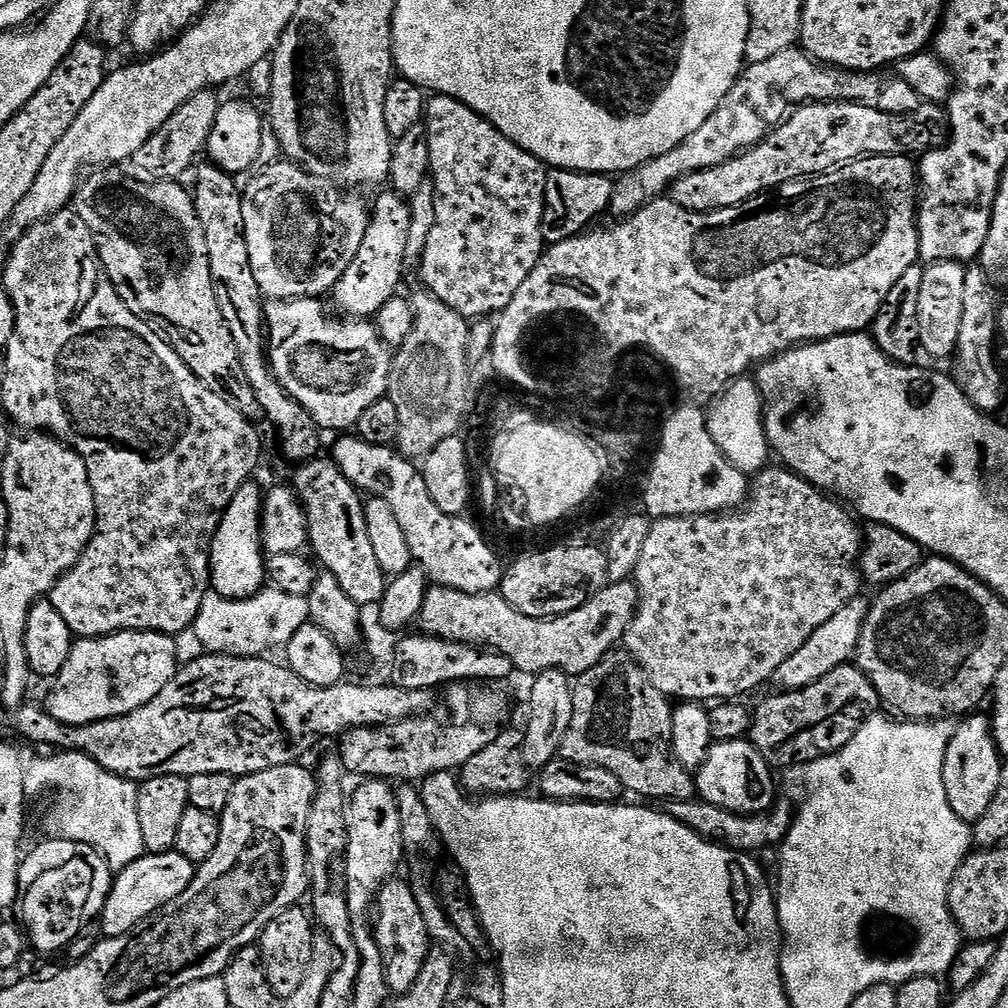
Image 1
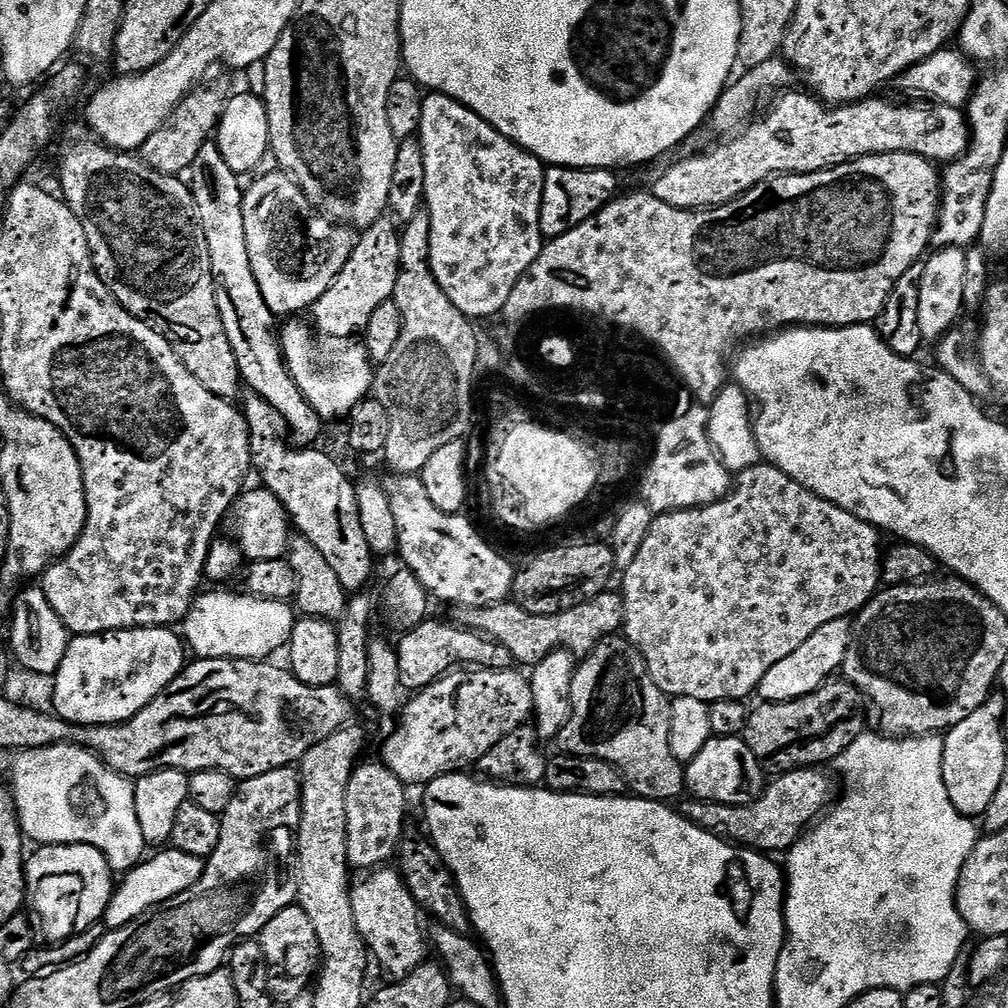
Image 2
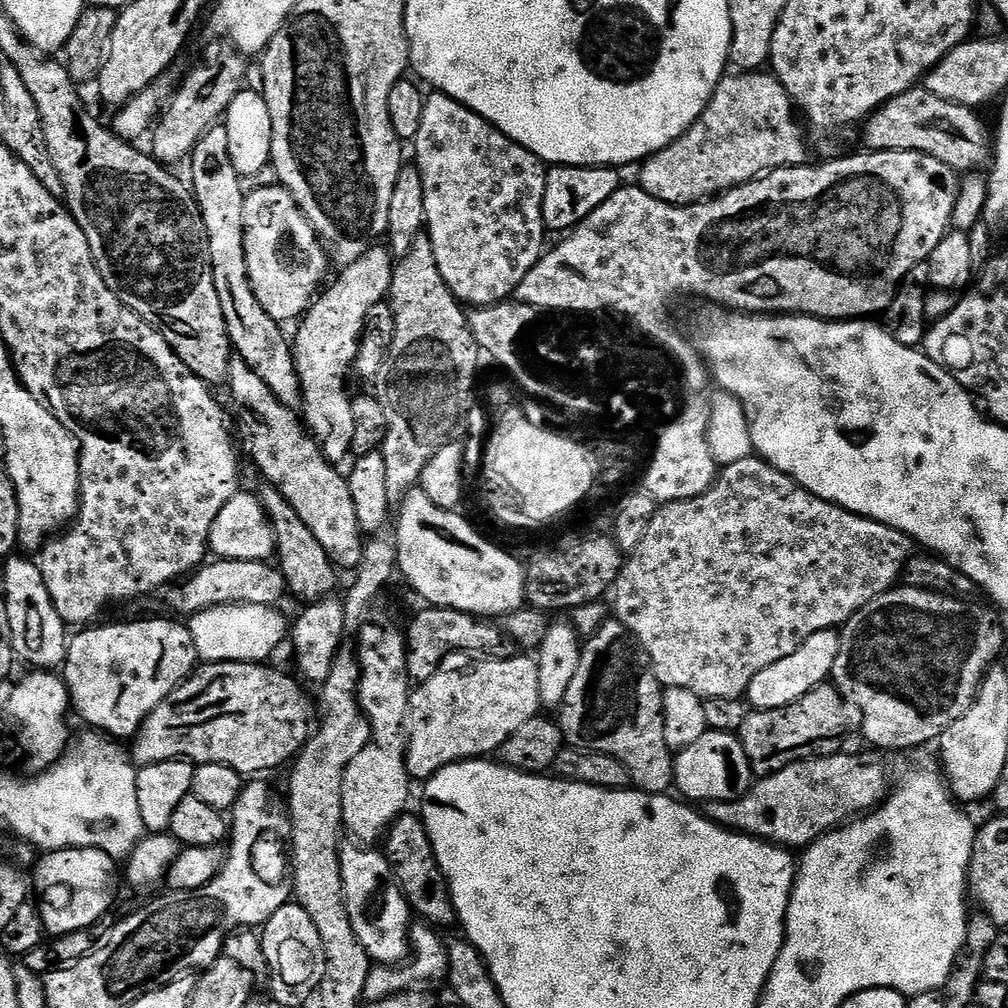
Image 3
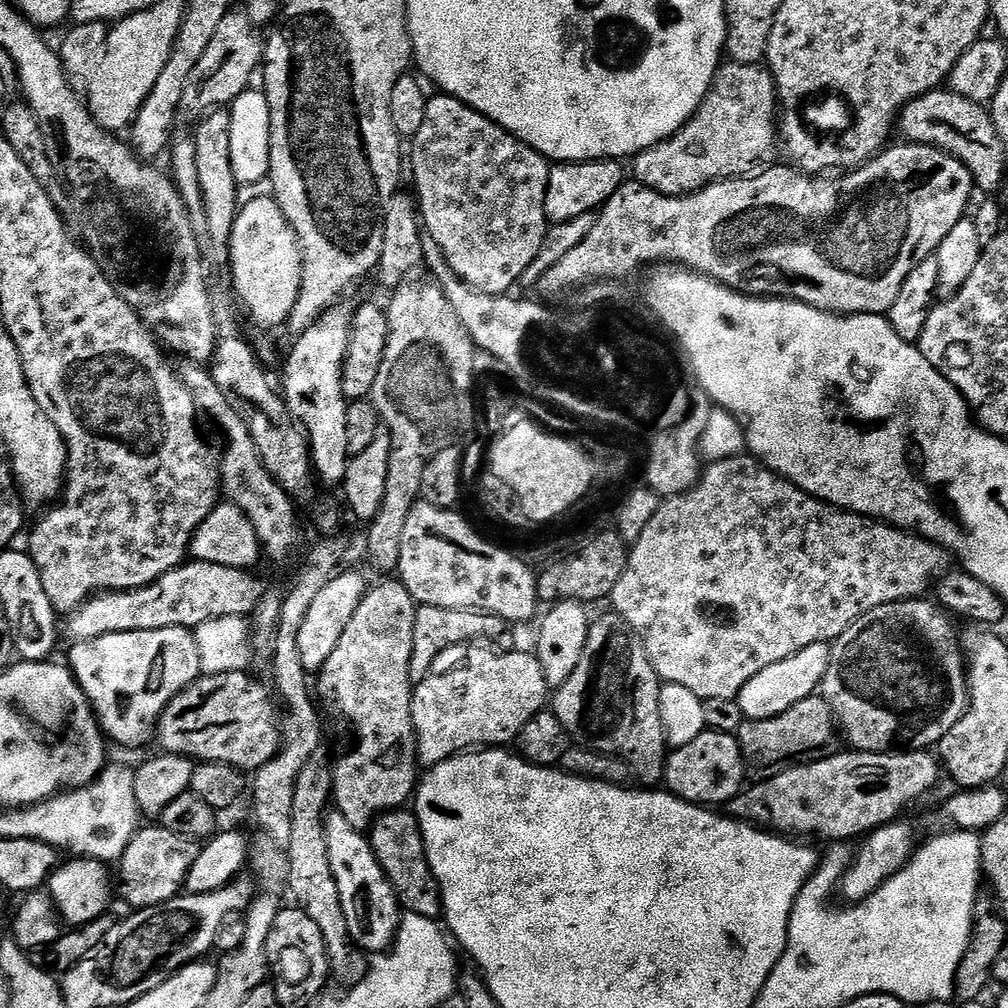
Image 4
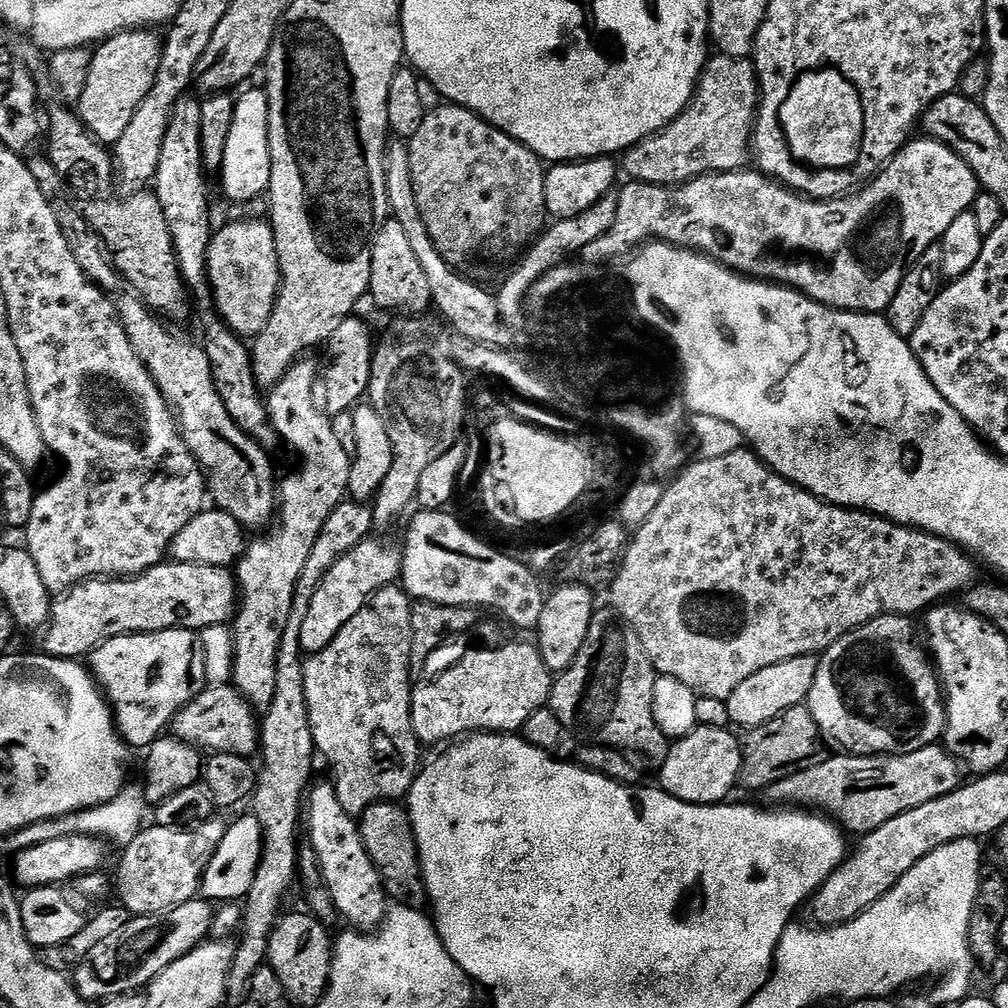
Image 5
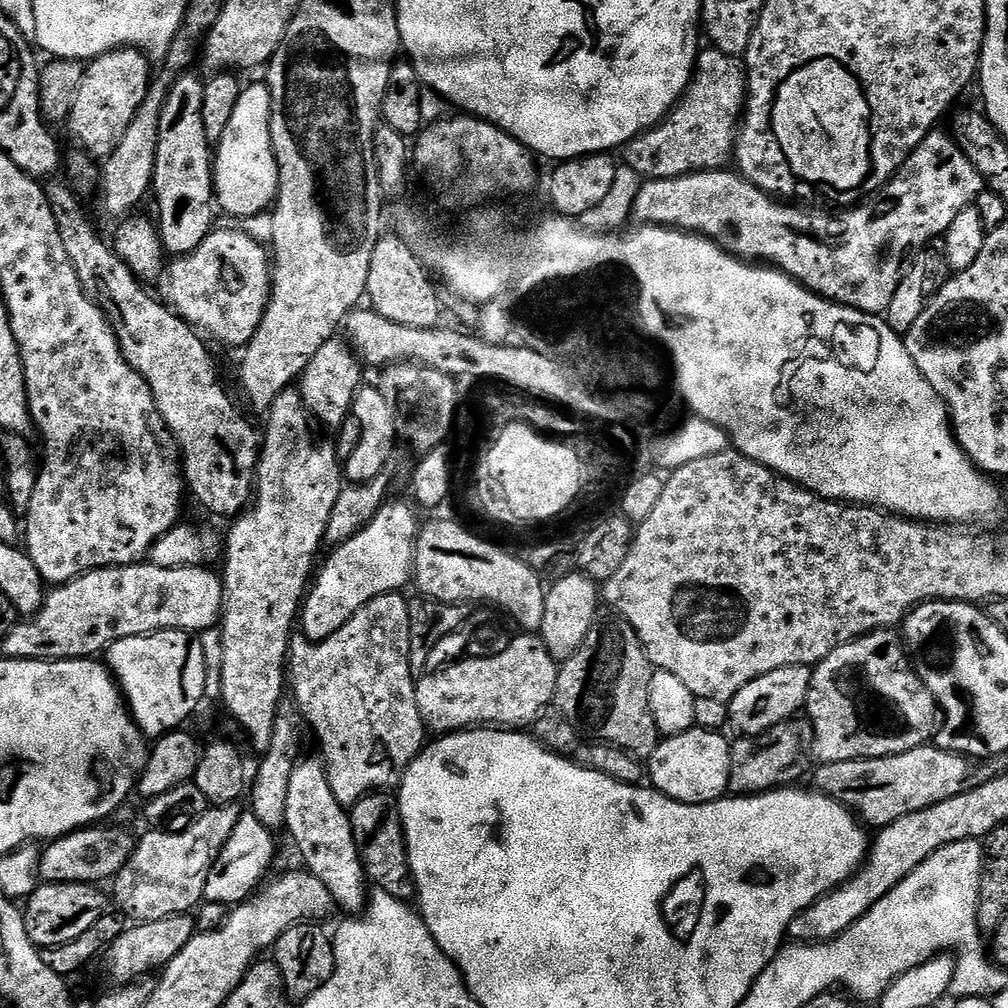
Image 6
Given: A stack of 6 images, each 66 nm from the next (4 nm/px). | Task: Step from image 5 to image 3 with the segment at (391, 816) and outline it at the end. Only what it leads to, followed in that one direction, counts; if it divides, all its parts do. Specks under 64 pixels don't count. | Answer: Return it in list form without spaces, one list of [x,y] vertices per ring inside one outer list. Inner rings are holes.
[[[405,814],[397,818],[396,823],[388,830],[386,839],[382,844],[382,851],[392,868],[392,877],[396,885],[402,890],[406,902],[411,906],[413,913],[420,916],[425,925],[437,930],[456,928],[458,921],[452,895],[448,892],[448,884],[436,861],[432,843],[423,819],[419,815]]]

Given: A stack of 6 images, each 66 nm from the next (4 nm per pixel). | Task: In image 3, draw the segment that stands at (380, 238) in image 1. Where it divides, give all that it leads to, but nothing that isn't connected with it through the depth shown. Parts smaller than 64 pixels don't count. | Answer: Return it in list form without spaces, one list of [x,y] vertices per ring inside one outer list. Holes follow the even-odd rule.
[[[374,246],[358,262],[347,265],[344,272],[337,278],[336,284],[329,283],[312,302],[312,307],[304,313],[299,321],[300,329],[296,332],[296,340],[291,341],[292,357],[300,379],[302,397],[302,420],[309,433],[319,445],[329,463],[340,466],[344,459],[349,458],[354,442],[354,414],[351,413],[352,400],[344,389],[344,379],[348,372],[353,371],[356,355],[360,349],[360,339],[366,326],[366,318],[374,306],[388,300],[388,291],[392,285],[392,269],[394,257],[387,247]]]

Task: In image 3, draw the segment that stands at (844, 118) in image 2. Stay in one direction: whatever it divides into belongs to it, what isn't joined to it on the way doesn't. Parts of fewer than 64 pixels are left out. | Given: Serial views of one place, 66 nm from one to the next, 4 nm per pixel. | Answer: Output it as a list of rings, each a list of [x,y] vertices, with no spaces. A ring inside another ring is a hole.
[[[771,71],[725,75],[704,113],[684,135],[639,165],[638,186],[667,204],[702,204],[722,192],[759,180],[775,168],[803,165],[809,159],[803,127],[792,97]],[[923,86],[912,88],[895,96],[877,108],[862,125],[865,149],[873,152],[921,152],[946,162],[956,172],[972,174],[984,163],[987,165],[994,156],[994,136],[984,125],[981,113],[975,108],[958,106],[930,94]],[[988,160],[988,161],[987,161]]]

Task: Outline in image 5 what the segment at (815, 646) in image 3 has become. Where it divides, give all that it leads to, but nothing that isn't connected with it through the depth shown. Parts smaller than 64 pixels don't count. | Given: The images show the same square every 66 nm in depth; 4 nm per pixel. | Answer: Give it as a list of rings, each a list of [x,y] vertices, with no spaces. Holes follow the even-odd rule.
[[[799,656],[766,666],[766,670],[758,670],[758,674],[750,674],[750,678],[746,678],[746,682],[742,682],[742,686],[738,686],[738,690],[734,690],[726,702],[732,724],[741,724],[744,730],[757,728],[786,710],[803,705],[814,686],[817,663],[816,656]]]

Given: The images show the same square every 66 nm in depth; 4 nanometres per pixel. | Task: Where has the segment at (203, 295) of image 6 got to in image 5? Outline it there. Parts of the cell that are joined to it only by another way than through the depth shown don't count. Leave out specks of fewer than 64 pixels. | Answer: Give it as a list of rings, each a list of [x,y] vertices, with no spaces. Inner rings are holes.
[[[240,218],[237,224],[228,224],[224,229],[217,231],[212,237],[212,241],[208,243],[208,278],[212,284],[213,298],[216,299],[216,306],[220,318],[228,328],[235,332],[241,338],[255,338],[266,326],[266,322],[270,318],[270,314],[276,305],[276,296],[280,293],[280,263],[278,262],[278,254],[276,253],[276,239],[272,233],[271,223],[265,222],[260,218]]]

